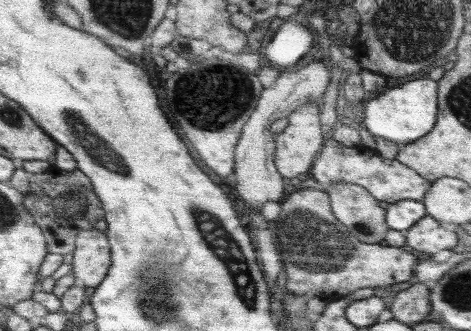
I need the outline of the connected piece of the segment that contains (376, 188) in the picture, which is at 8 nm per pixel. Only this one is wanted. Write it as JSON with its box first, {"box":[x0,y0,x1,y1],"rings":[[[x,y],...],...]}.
{"box":[311,136,431,204],"rings":[[[329,136],[324,146],[314,159],[311,166],[311,176],[325,188],[335,182],[353,182],[365,188],[376,200],[394,204],[399,200],[421,200],[426,196],[431,182],[418,176],[416,172],[396,159],[382,158],[380,154],[370,154],[368,150],[358,150],[356,147],[346,147]]]}

